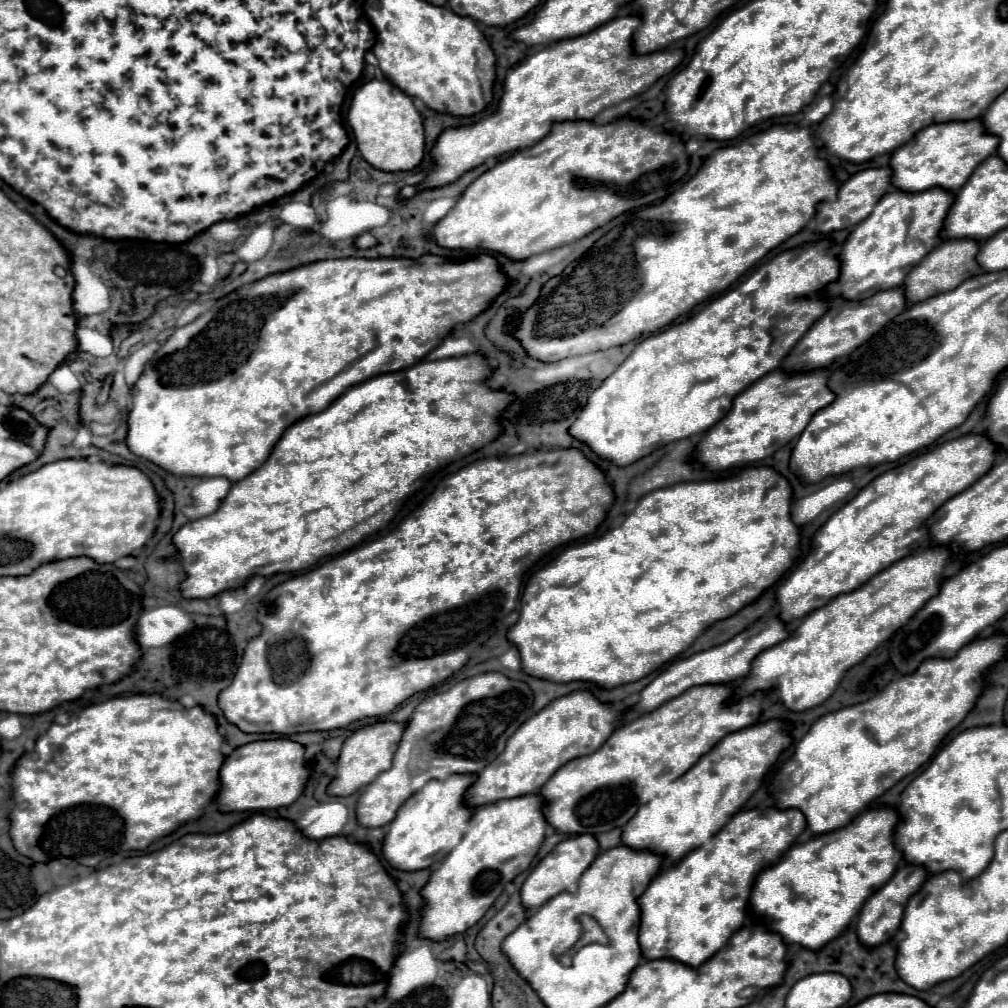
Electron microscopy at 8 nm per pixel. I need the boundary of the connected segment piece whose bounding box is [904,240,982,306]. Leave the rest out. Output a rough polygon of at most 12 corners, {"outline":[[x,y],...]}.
{"outline":[[940,242],[904,280],[908,306],[980,274],[978,242]]}

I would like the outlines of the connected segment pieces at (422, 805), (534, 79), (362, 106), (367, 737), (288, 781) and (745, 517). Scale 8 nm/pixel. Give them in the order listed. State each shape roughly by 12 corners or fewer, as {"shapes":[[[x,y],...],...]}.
{"shapes":[[[452,774],[412,794],[382,854],[404,872],[430,868],[472,816]],[[638,16],[510,68],[498,108],[446,128],[398,198],[592,120],[682,62],[634,54]],[[386,78],[354,90],[348,124],[386,172],[424,158],[422,116]],[[404,724],[346,738],[326,792],[350,796],[388,770]],[[260,740],[220,766],[220,812],[290,806],[304,746]],[[772,468],[646,494],[528,578],[522,672],[636,682],[790,570]]]}

